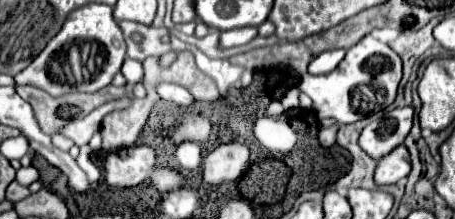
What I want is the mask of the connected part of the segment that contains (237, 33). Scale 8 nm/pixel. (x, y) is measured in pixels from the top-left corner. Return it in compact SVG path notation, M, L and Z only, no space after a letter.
M241 27L221 33L221 47L237 47L249 43L253 37L257 37L257 27Z

